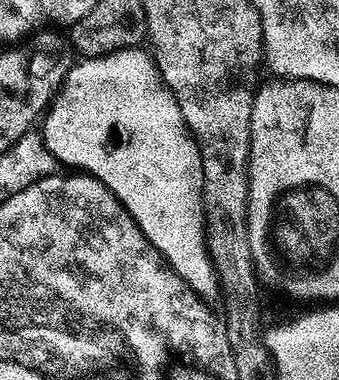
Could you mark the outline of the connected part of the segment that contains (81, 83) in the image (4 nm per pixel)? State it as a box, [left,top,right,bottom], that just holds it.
[41,46,217,296]

